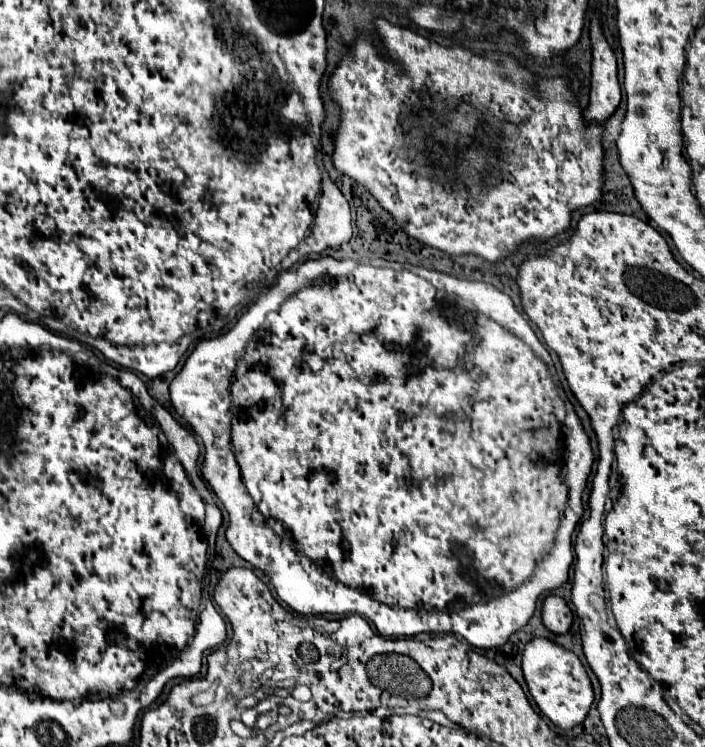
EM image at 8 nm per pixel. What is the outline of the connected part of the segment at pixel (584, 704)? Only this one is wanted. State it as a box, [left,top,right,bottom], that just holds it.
[521,637,595,729]

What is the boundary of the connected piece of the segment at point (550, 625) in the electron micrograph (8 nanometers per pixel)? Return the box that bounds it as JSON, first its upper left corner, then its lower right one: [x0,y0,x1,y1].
[543,595,573,635]

